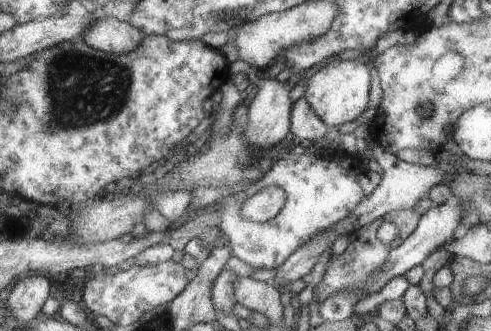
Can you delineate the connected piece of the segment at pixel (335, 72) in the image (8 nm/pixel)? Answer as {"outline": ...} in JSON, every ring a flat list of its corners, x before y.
{"outline":[[360,58,332,60,310,76,303,96,306,96,306,100,310,102,310,106,313,106,314,112,332,131,366,112,369,108,370,88,372,88,372,72,364,60,360,60]]}

